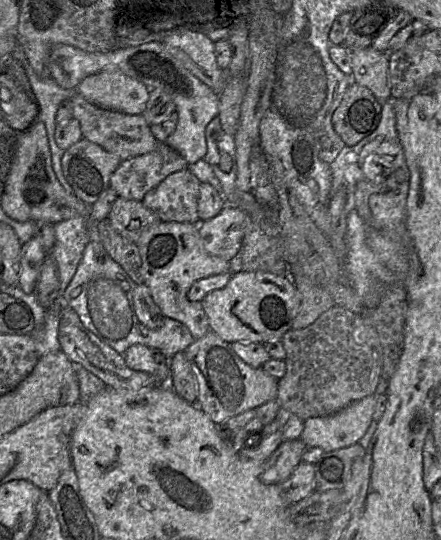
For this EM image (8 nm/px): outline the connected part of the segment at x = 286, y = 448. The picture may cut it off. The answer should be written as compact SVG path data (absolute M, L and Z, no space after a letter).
M300 438L283 441L266 460L260 480L264 484L281 484L286 481L302 462L306 448L307 445Z

